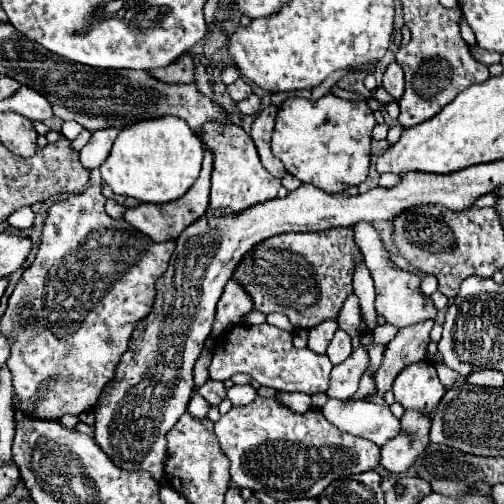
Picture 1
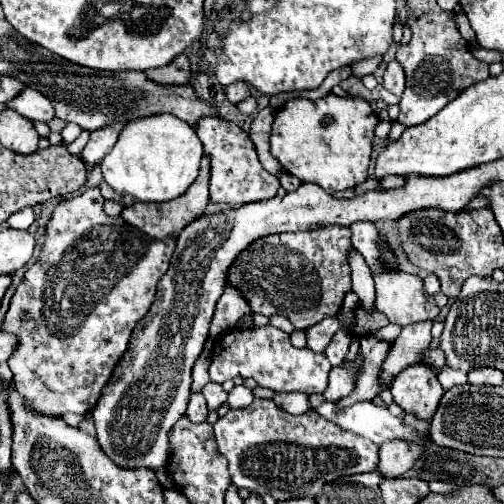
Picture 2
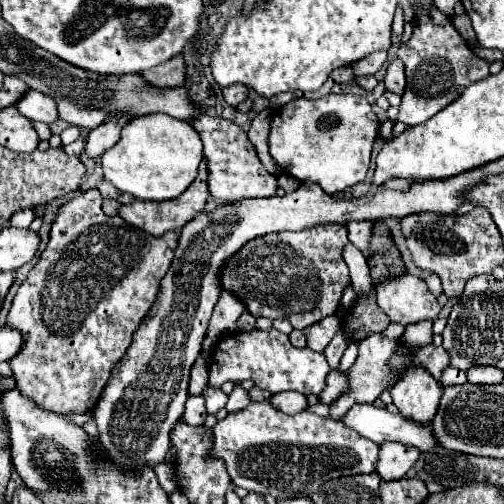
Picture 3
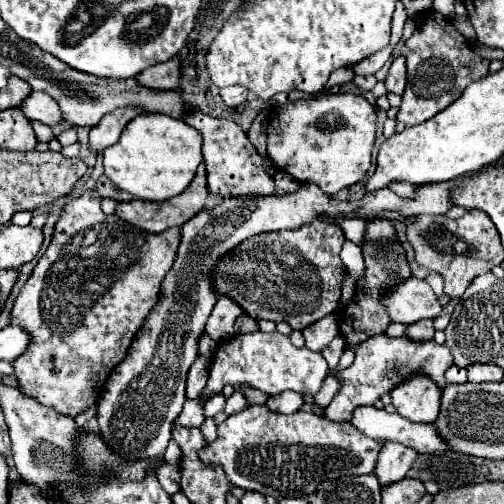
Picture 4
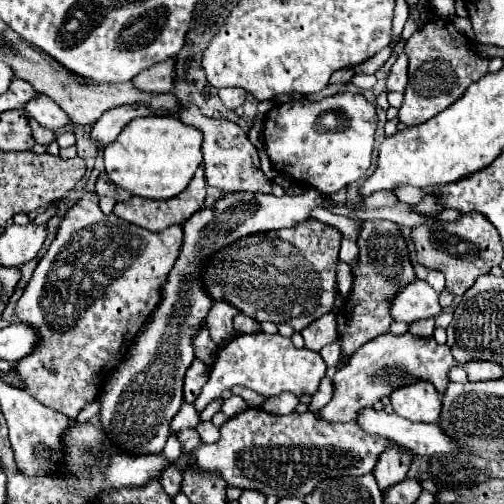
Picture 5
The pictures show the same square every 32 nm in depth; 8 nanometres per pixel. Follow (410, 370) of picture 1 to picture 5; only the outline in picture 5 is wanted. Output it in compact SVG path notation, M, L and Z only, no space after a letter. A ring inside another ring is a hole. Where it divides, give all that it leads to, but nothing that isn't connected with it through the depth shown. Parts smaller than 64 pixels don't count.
M418 382L390 394L394 412L410 422L438 422L442 400L432 384Z

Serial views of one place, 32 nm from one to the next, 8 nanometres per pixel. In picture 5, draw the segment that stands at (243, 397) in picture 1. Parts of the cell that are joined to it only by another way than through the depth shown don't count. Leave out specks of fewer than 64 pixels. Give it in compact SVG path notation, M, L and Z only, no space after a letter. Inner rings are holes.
M230 396L228 400L222 402L222 412L226 416L236 416L240 410L246 410L246 408L248 408L248 404L240 396Z

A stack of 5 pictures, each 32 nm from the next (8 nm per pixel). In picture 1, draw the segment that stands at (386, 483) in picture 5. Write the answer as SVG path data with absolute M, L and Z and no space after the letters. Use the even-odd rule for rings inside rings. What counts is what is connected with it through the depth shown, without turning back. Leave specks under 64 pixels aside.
M406 410L400 418L404 434L392 438L388 444L380 450L380 466L390 474L402 474L406 472L416 458L424 452L424 448L430 444L428 432L430 432L430 416L422 416L420 412Z

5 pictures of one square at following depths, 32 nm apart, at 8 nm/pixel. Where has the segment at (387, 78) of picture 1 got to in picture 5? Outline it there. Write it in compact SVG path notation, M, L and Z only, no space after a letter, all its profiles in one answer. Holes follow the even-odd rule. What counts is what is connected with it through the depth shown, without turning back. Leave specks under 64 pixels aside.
M400 54L390 70L390 76L388 76L388 90L404 92L406 82L408 82L408 56Z

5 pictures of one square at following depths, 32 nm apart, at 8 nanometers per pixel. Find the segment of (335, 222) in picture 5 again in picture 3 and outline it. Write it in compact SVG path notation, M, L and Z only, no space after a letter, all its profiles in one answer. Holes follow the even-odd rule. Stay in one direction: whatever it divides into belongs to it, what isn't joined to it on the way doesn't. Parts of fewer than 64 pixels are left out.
M352 220L344 226L348 230L348 240L356 244L364 252L364 256L370 256L370 240L372 240L372 222L368 220Z

